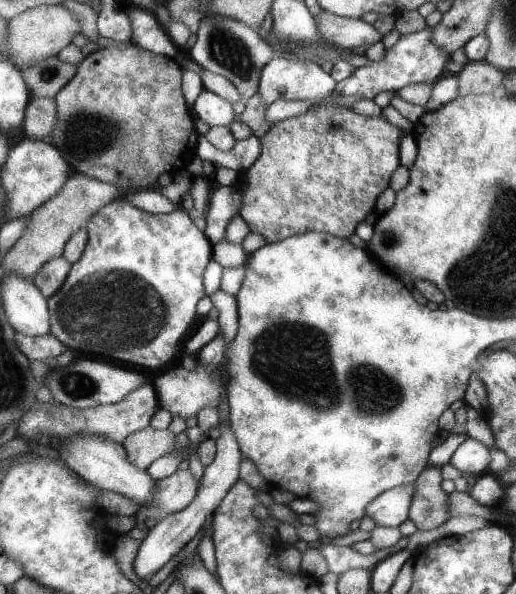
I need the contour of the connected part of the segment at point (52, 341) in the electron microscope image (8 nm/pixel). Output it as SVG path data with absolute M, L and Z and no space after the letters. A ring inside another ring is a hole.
M18 333L17 340L20 342L20 348L24 348L24 352L32 360L48 362L52 358L62 356L64 352L68 352L70 349L63 340L52 333L46 336L30 336Z

